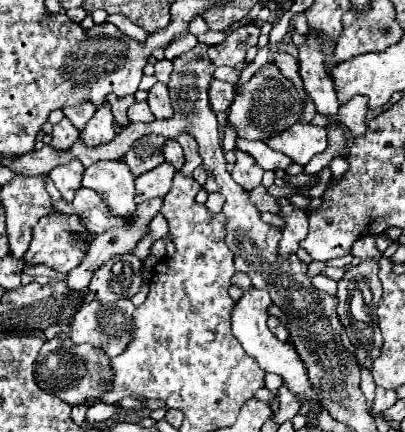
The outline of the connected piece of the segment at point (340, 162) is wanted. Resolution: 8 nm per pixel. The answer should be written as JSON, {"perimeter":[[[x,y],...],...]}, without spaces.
{"perimeter":[[[334,157],[332,161],[330,161],[330,171],[332,171],[332,179],[340,179],[342,175],[344,175],[344,171],[348,169],[348,163],[346,163],[346,159],[344,157]]]}

